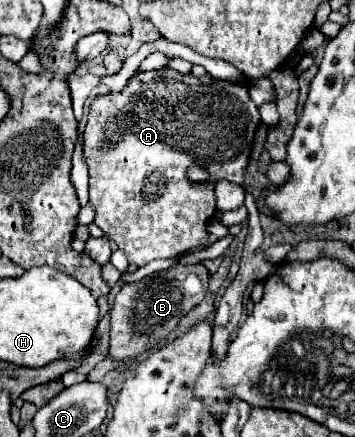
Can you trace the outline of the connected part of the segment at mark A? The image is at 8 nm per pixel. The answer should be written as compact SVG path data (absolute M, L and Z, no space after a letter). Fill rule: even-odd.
M159 69L159 71L141 71L137 75L133 75L129 79L129 83L125 85L125 89L121 91L111 91L105 95L95 97L91 109L89 109L89 121L85 127L85 141L83 141L83 157L85 163L89 167L89 205L95 209L95 225L107 235L111 237L119 249L123 249L127 253L129 263L141 267L147 265L155 259L169 259L175 257L191 247L203 245L207 241L207 229L205 225L209 223L209 219L215 213L215 183L219 179L227 179L227 181L235 181L235 183L243 183L243 171L247 167L247 159L249 159L249 151L251 151L251 141L255 135L255 127L261 121L259 117L259 109L257 105L249 99L247 93L247 85L243 83L229 83L229 81L217 81L211 75L205 77L195 77L195 75L181 75L175 73L173 69ZM191 163L203 165L207 169L209 179L205 183L193 183L187 179L187 169L191 167Z

